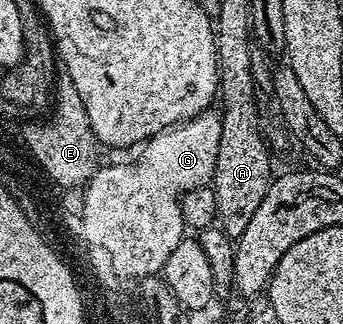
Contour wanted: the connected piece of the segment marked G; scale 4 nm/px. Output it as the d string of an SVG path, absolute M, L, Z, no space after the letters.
M206 110L195 119L153 135L143 144L140 159L133 163L101 166L83 188L88 233L96 238L107 262L109 259L133 281L163 272L166 257L185 238L181 196L213 182L222 127L221 116L215 110Z

